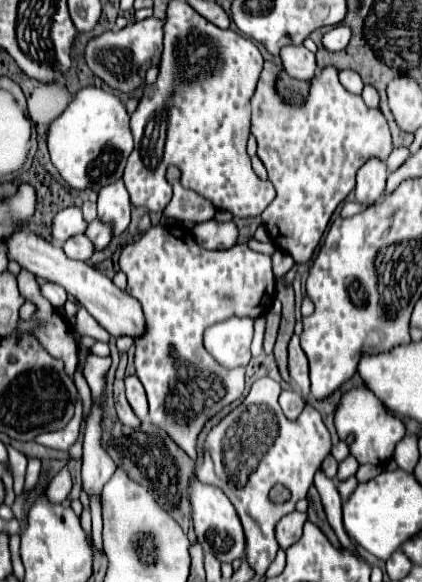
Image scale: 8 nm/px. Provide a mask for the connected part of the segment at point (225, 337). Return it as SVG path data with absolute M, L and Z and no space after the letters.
M234 316L210 326L204 334L204 346L224 368L236 368L248 364L252 336L254 318Z

